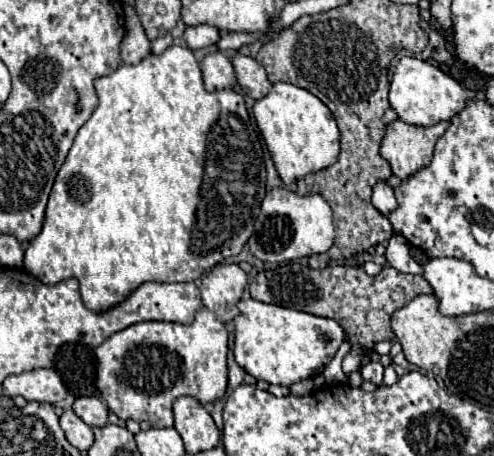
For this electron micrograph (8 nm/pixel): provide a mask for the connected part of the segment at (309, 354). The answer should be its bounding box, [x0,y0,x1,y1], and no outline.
[234,298,344,386]

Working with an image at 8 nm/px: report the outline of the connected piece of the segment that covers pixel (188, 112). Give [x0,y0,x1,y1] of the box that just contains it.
[24,46,266,312]

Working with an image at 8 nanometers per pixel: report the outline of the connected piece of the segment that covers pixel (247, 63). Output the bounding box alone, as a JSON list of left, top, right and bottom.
[232,54,272,100]

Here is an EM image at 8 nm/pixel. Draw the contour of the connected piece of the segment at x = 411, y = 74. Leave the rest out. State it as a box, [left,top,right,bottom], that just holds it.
[390,56,466,126]

